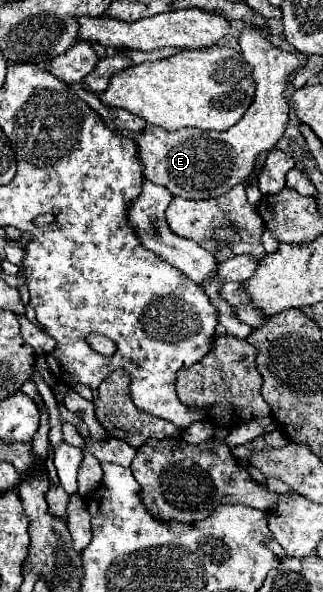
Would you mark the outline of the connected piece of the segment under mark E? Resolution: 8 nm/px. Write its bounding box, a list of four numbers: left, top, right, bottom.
[136,24,298,200]

